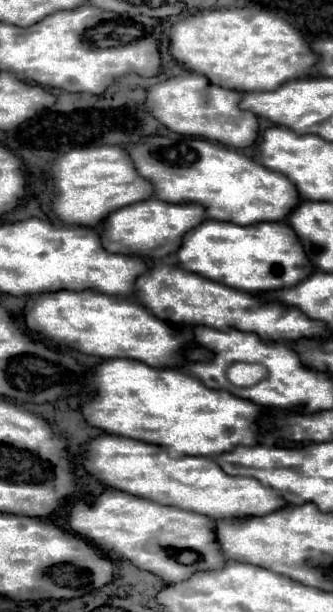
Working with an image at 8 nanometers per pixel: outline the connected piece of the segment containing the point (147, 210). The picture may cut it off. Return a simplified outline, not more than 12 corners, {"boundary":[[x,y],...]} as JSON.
{"boundary":[[147,199],[105,219],[103,247],[163,259],[207,217]]}

